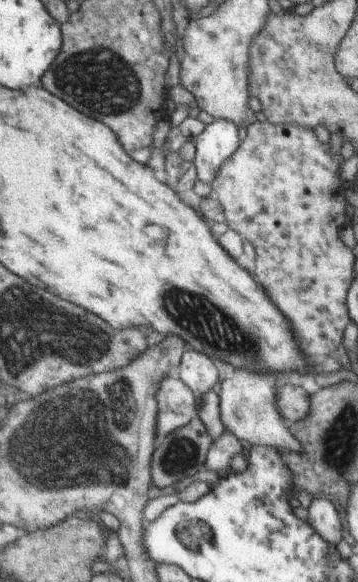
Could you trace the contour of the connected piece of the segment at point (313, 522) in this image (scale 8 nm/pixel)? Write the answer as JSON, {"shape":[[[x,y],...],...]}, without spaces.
{"shape":[[[312,499],[305,506],[308,509],[307,524],[324,541],[336,545],[341,540],[341,525],[332,502],[327,499]]]}

